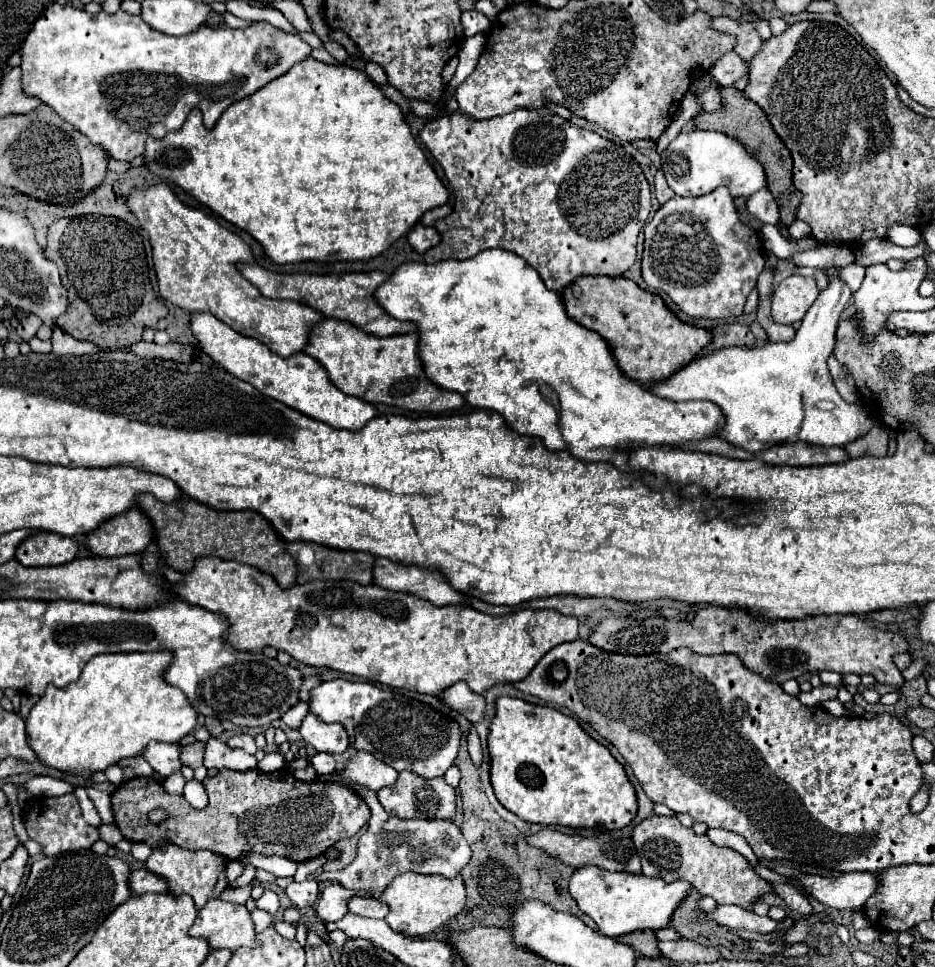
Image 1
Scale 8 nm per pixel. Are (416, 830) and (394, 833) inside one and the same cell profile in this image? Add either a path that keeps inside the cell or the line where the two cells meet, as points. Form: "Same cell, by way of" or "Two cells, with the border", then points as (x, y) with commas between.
Same cell, by way of (408, 838)

